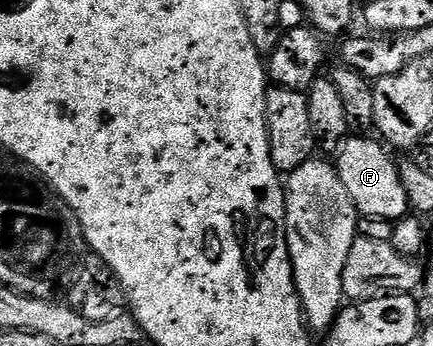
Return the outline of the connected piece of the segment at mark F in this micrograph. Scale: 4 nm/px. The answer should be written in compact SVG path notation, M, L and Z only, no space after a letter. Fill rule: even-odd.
M369 135L346 136L335 158L337 174L343 179L343 187L347 187L347 195L351 195L351 203L362 218L378 217L396 223L410 212L407 191L401 182L398 162L393 162L389 158L390 150L377 141L372 141Z

